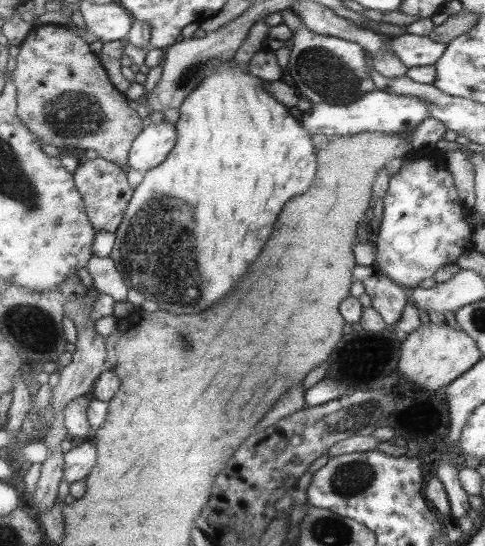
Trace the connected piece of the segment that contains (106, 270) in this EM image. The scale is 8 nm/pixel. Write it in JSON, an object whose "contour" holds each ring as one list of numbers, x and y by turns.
{"contour":[[93,256,84,267,97,293,110,295,114,301,126,301,127,286,110,257]]}

